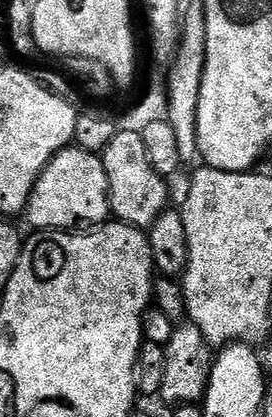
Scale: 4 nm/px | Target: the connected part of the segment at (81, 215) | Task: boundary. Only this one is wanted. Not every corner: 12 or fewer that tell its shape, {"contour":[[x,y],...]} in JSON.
{"contour":[[62,149],[37,179],[35,231],[98,227],[112,216],[100,154]]}

